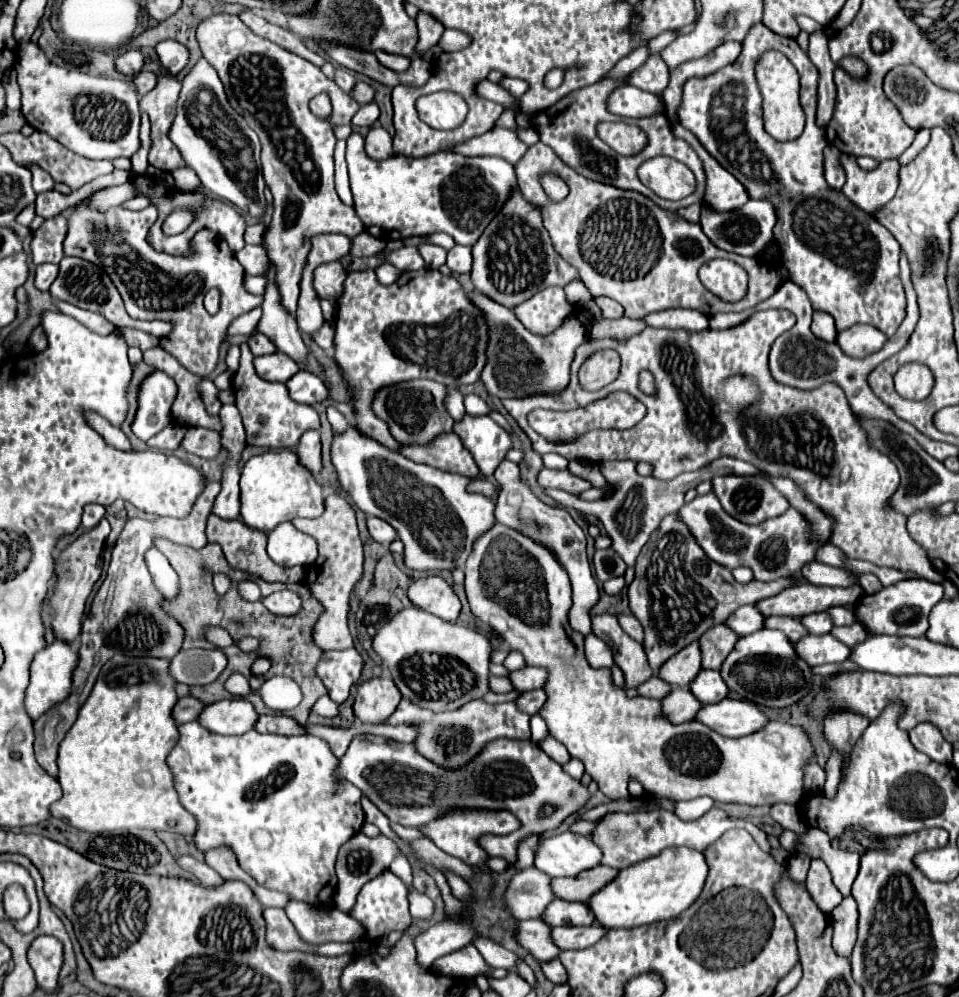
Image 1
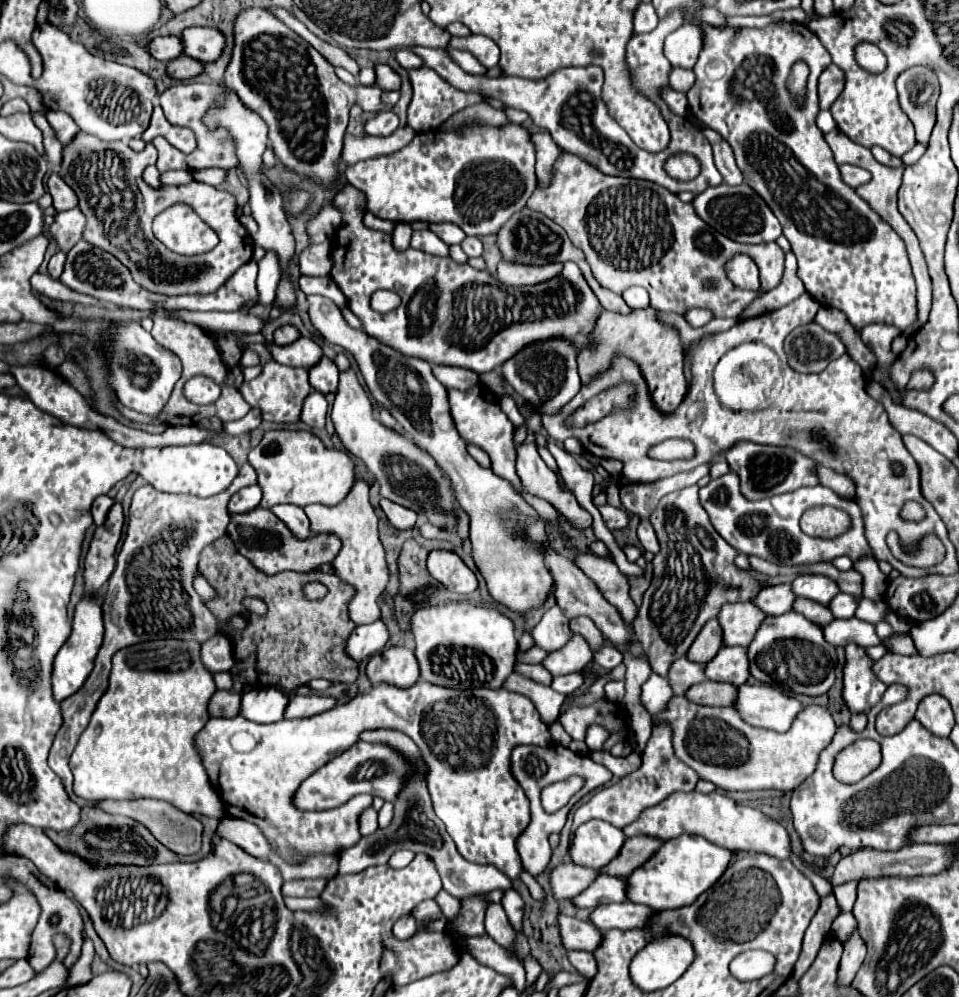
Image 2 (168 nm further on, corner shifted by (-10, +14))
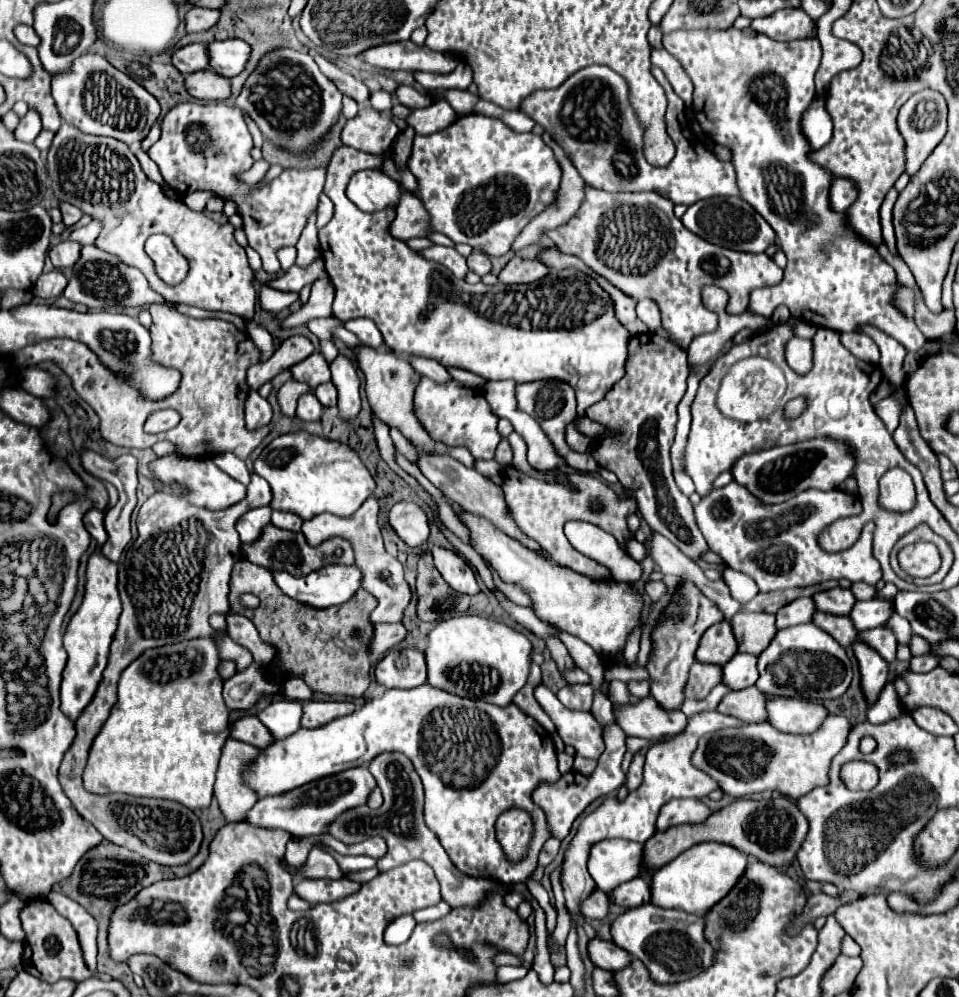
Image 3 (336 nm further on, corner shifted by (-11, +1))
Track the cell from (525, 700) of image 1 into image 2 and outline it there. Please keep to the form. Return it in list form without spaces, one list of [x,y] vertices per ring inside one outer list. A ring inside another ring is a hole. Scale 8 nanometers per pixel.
[[[574,672],[574,674],[566,674],[566,676],[556,676],[556,678],[552,680],[552,688],[558,690],[560,694],[568,696],[568,694],[572,694],[582,682],[584,682],[584,680],[582,680],[582,674],[580,674],[580,672]]]

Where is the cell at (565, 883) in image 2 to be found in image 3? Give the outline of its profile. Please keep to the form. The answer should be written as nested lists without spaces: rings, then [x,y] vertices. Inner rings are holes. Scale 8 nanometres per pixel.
[[[595,891],[595,895],[589,895],[587,901],[583,901],[583,917],[585,919],[605,919],[609,913],[609,899],[603,895],[603,891]]]

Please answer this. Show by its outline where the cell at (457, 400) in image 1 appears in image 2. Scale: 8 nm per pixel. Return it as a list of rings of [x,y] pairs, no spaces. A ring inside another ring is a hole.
[[[434,366],[434,376],[448,388],[448,390],[470,390],[480,382],[480,376],[466,368],[454,366]]]

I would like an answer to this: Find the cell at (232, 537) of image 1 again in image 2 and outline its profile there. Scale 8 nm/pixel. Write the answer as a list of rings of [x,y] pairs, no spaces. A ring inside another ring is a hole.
[[[254,508],[246,514],[232,514],[228,524],[228,536],[236,544],[238,552],[244,554],[258,570],[266,574],[278,574],[282,570],[294,570],[294,572],[310,572],[318,570],[320,566],[334,560],[334,556],[340,550],[340,540],[334,534],[320,534],[312,540],[296,540],[286,524],[270,510]]]

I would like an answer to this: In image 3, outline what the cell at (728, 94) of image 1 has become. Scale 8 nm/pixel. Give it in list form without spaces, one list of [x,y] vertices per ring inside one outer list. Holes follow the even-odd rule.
[[[723,29],[723,31],[673,31],[671,35],[663,35],[663,47],[675,57],[679,59],[679,63],[683,65],[685,73],[689,75],[689,79],[693,81],[693,109],[695,109],[695,117],[697,121],[701,123],[703,131],[707,135],[711,135],[711,139],[715,143],[721,143],[721,145],[727,145],[731,151],[733,151],[733,163],[735,163],[735,171],[737,171],[737,183],[739,183],[739,189],[741,189],[741,197],[773,227],[773,231],[777,231],[777,239],[787,255],[787,267],[785,267],[785,275],[783,275],[783,281],[773,285],[773,287],[763,287],[763,289],[755,289],[751,293],[751,301],[749,301],[749,311],[753,313],[759,313],[763,317],[771,317],[771,311],[777,307],[777,305],[787,305],[789,311],[791,311],[791,317],[795,319],[801,319],[801,321],[809,321],[813,325],[821,325],[821,327],[827,327],[827,329],[833,329],[833,331],[855,331],[855,327],[859,323],[871,323],[875,325],[877,329],[881,329],[883,333],[887,333],[889,337],[897,339],[907,351],[913,351],[917,353],[927,339],[923,339],[923,333],[917,329],[915,321],[911,319],[903,319],[903,315],[899,315],[899,311],[895,311],[895,307],[891,307],[891,291],[899,285],[897,277],[895,277],[895,271],[883,263],[883,259],[879,257],[877,249],[873,245],[867,245],[867,241],[859,239],[847,225],[845,225],[845,215],[843,213],[835,213],[831,211],[829,207],[829,187],[833,183],[833,177],[831,173],[827,173],[827,169],[819,167],[817,163],[813,163],[809,159],[809,153],[811,153],[811,147],[809,143],[803,139],[803,133],[799,133],[799,119],[803,115],[803,111],[807,109],[807,103],[811,103],[811,99],[815,97],[815,83],[813,83],[813,77],[815,77],[815,71],[819,67],[819,61],[821,61],[821,45],[819,45],[819,39],[799,39],[799,41],[787,41],[787,43],[781,43],[781,41],[775,41],[775,39],[769,39],[767,35],[761,35],[761,33],[755,33],[753,29]]]

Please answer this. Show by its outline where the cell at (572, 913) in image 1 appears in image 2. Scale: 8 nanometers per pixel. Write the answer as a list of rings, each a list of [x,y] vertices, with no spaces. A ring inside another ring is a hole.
[[[600,874],[582,894],[578,894],[572,902],[576,908],[596,908],[602,904],[624,902],[624,878]]]

